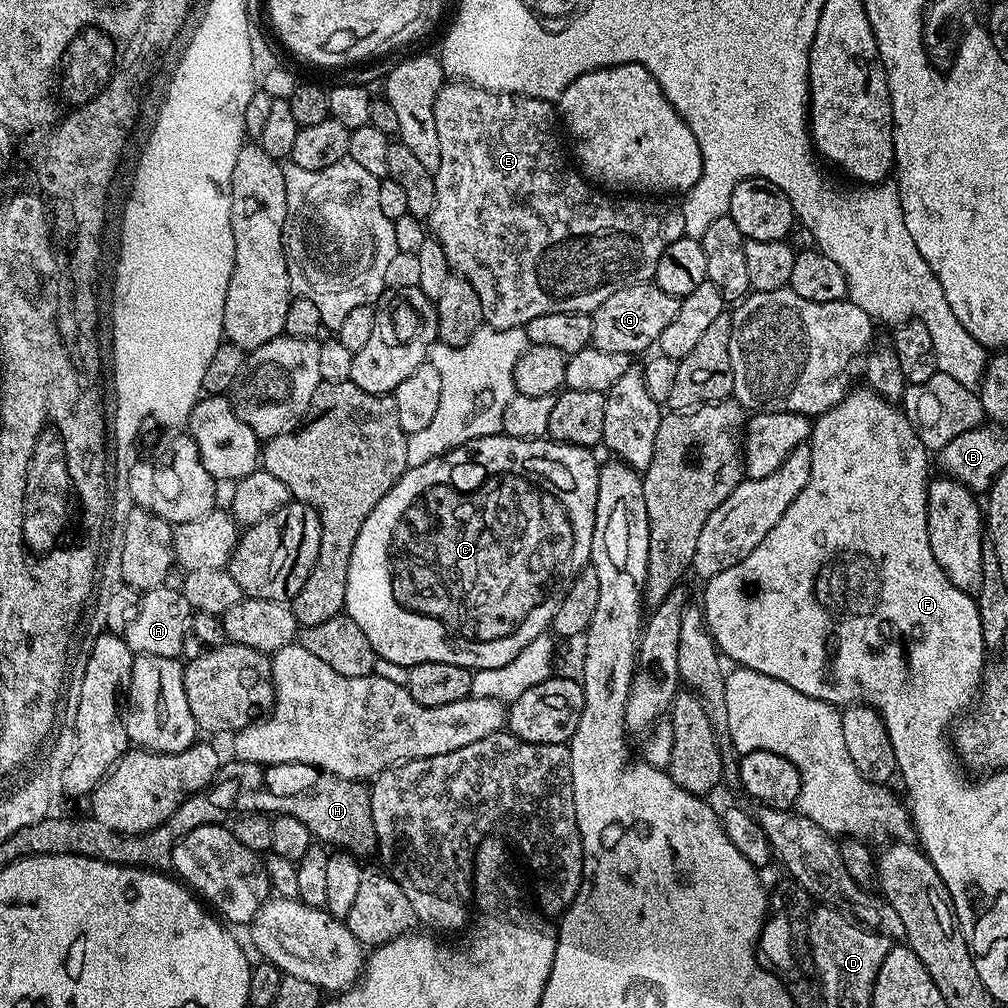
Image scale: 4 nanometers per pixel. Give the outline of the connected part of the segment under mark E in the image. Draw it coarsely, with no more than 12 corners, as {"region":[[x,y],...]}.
{"region":[[445,82],[430,232],[489,328],[651,281],[681,209],[595,192],[547,100]]}

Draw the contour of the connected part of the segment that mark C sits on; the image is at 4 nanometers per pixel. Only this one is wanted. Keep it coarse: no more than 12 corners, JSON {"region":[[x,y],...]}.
{"region":[[483,436],[409,468],[350,554],[377,657],[506,666],[569,533],[490,494],[551,438]]}

